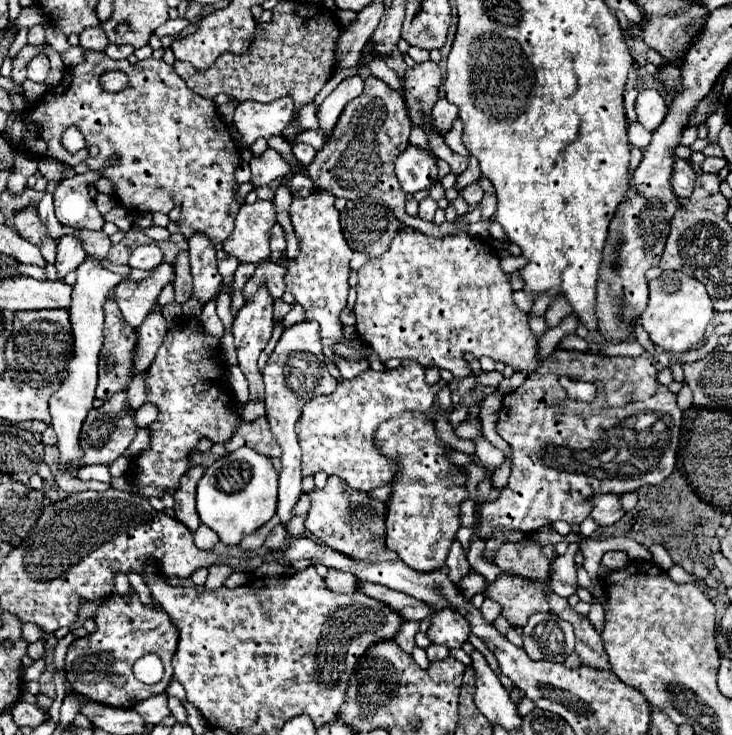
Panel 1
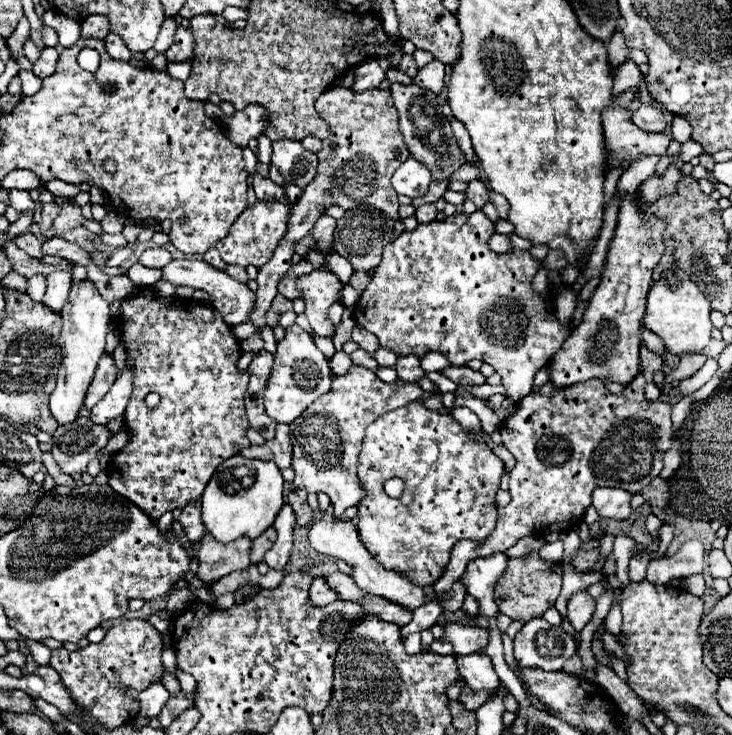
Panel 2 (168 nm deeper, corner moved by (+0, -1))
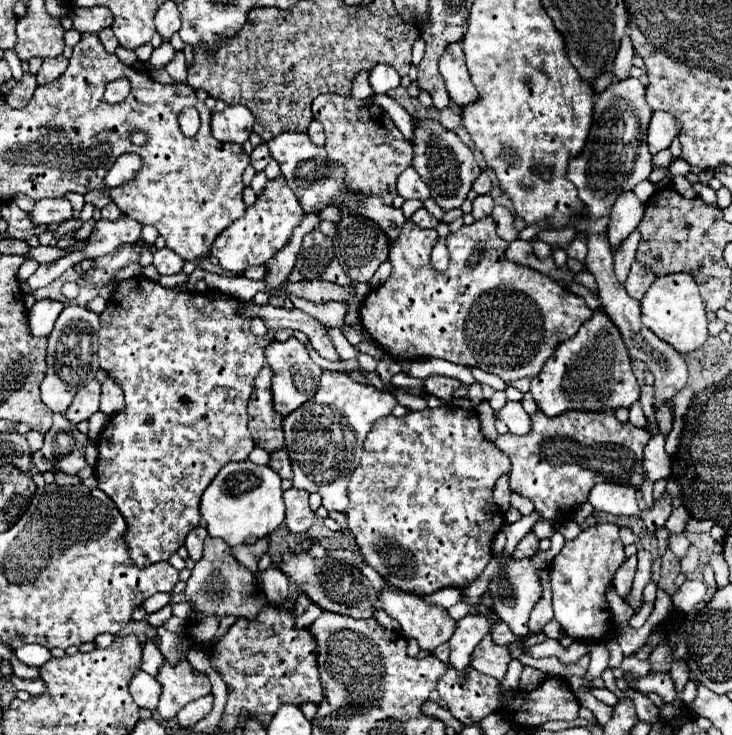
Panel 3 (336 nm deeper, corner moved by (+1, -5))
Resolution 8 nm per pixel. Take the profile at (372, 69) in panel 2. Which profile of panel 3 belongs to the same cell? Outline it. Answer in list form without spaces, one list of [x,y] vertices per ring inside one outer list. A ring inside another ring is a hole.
[[[377,65],[375,69],[371,69],[371,87],[375,89],[375,93],[387,93],[389,89],[399,87],[399,73],[391,67],[391,65]]]

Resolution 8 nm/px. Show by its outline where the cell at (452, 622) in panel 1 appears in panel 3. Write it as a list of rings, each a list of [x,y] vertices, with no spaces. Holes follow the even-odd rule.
[[[485,637],[473,651],[473,669],[477,669],[479,673],[485,673],[485,675],[491,675],[497,681],[501,681],[505,677],[509,661],[511,661],[509,649],[495,645],[491,637]]]

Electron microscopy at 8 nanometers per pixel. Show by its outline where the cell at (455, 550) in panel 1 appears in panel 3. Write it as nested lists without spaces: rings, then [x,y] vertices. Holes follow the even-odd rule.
[[[385,589],[381,593],[381,603],[383,603],[383,609],[395,617],[401,625],[401,633],[407,637],[407,639],[417,639],[421,651],[429,651],[433,653],[435,647],[439,647],[441,643],[449,641],[449,637],[453,635],[455,631],[455,619],[451,619],[447,615],[445,609],[441,607],[431,607],[427,603],[421,601],[419,595],[413,595],[413,593],[407,593],[407,591],[401,591],[401,589]]]

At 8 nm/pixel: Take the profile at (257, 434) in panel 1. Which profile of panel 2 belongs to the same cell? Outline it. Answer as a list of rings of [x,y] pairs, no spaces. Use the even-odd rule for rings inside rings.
[[[280,423],[276,429],[276,437],[266,441],[264,445],[248,445],[240,451],[244,457],[256,457],[274,461],[280,469],[292,465],[292,439],[290,439],[290,425]]]

